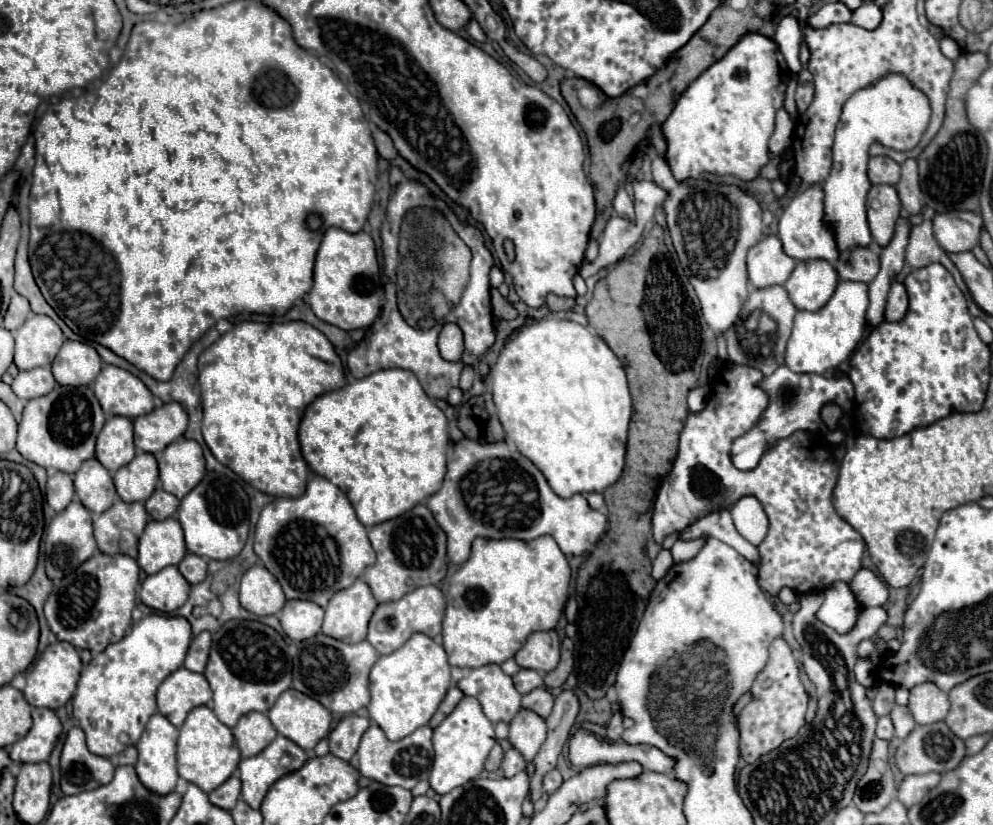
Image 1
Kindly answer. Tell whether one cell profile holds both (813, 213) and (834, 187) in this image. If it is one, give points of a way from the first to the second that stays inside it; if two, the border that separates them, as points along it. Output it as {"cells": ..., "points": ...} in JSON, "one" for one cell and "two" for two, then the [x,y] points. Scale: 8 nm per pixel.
{"cells":"two","points":[[823,189],[824,222],[832,231],[832,234],[835,238],[837,249],[840,251],[841,255]]}

